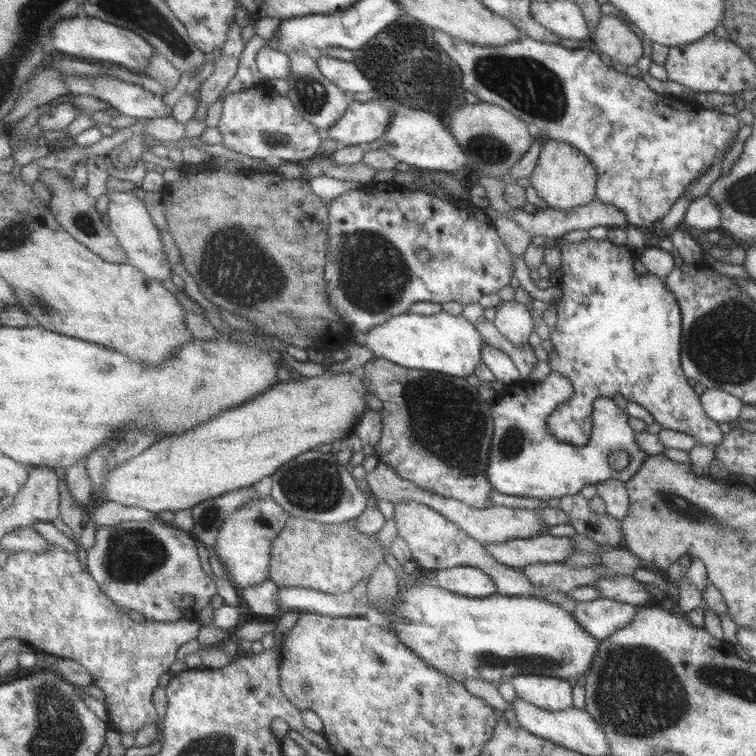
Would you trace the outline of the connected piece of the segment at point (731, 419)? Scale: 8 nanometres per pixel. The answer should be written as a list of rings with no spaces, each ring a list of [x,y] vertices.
[[[716,388],[705,389],[701,395],[701,403],[706,415],[712,418],[712,421],[731,425],[738,422],[744,404],[739,398]]]

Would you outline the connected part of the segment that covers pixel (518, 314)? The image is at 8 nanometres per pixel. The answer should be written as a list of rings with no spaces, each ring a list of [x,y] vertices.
[[[512,300],[498,308],[494,321],[502,334],[505,334],[516,347],[526,347],[529,336],[534,331],[534,322],[526,305]]]

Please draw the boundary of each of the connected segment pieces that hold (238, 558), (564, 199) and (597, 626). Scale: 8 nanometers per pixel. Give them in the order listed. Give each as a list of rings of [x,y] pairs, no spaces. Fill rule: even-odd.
[[[261,494],[233,514],[222,527],[217,554],[228,569],[235,586],[243,589],[264,584],[271,579],[272,557],[276,539],[287,528],[291,514],[271,494]]]
[[[548,139],[542,145],[536,168],[529,179],[546,206],[564,211],[584,206],[596,198],[597,177],[596,167],[583,152],[565,142]]]
[[[598,597],[591,601],[580,601],[571,612],[590,636],[601,641],[632,622],[637,610],[638,606],[633,604]]]

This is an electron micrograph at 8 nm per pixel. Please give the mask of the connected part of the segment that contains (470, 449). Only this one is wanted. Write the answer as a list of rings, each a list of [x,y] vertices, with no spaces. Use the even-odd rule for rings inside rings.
[[[379,358],[369,361],[363,372],[371,392],[384,402],[383,410],[380,411],[384,415],[384,434],[374,446],[374,454],[392,465],[402,478],[422,488],[443,497],[461,500],[477,509],[494,506],[490,494],[496,488],[489,478],[489,462],[496,424],[492,416],[492,403],[480,394],[480,385],[471,384],[466,377],[457,377],[444,371],[406,368]]]

